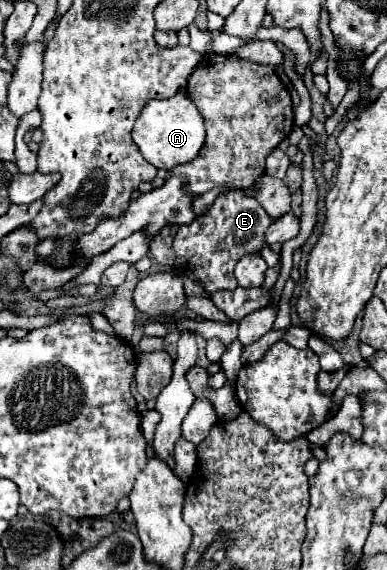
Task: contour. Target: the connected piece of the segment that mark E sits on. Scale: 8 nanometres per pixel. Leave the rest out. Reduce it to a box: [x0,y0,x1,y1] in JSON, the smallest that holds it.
[173,189,271,293]

